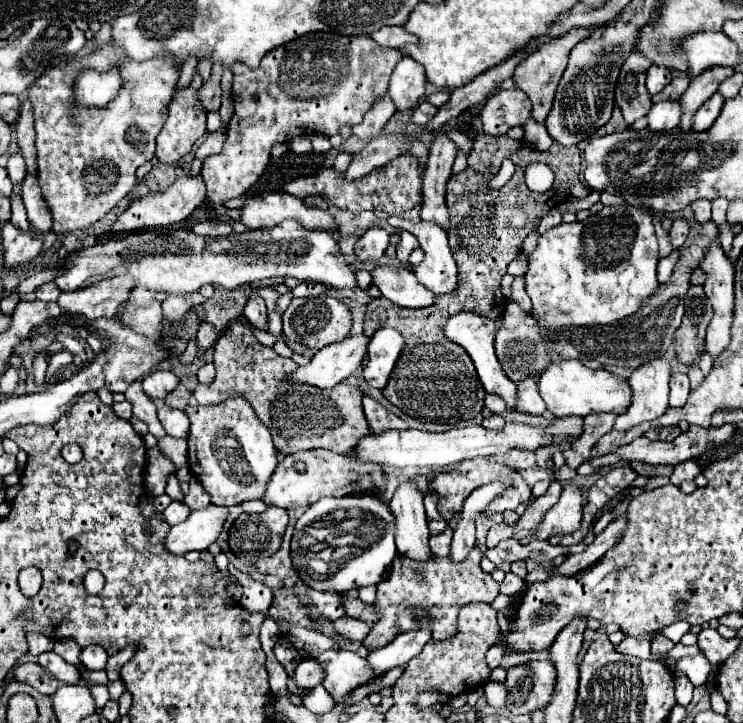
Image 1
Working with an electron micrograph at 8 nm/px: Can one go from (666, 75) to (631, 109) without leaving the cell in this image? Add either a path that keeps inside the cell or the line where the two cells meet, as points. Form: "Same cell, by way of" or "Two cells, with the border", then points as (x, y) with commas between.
Two cells, with the border (653, 64), (653, 66), (650, 66), (650, 68), (648, 68), (645, 81), (646, 88), (648, 89), (648, 92), (651, 94), (651, 97), (653, 97)

